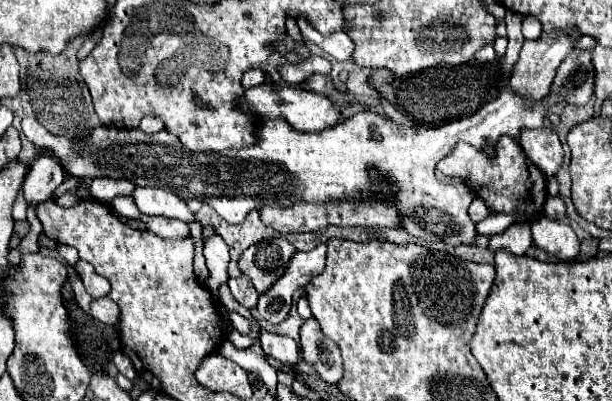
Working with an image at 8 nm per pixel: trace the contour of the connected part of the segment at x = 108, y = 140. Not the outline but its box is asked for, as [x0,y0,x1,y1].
[21,51,595,245]

